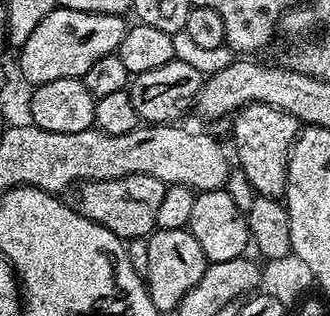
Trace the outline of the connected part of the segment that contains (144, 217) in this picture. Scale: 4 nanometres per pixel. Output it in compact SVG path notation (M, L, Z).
M132 174L111 180L84 180L69 193L68 203L76 214L112 230L123 242L149 237L156 228L156 214L168 185L148 174Z

